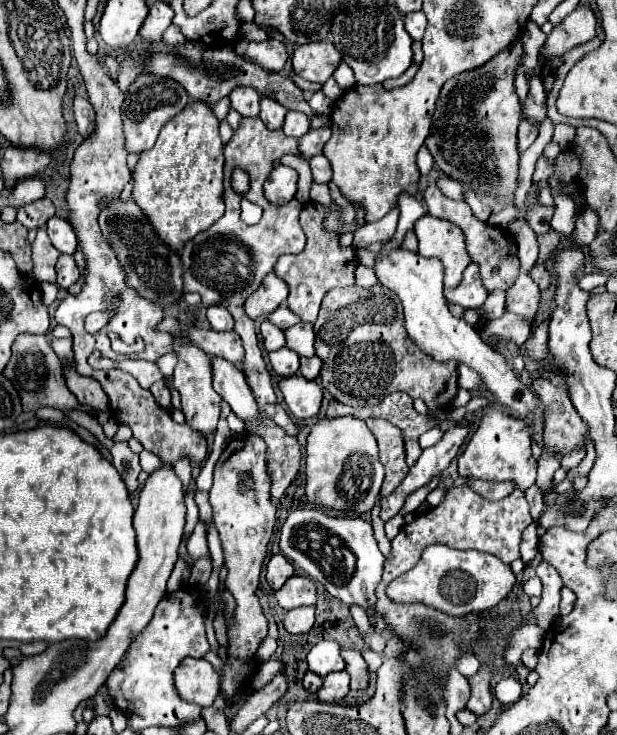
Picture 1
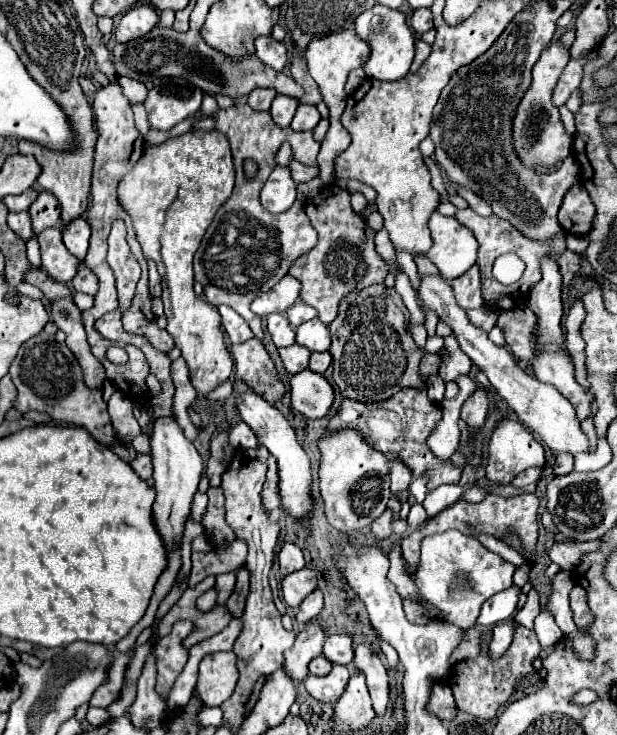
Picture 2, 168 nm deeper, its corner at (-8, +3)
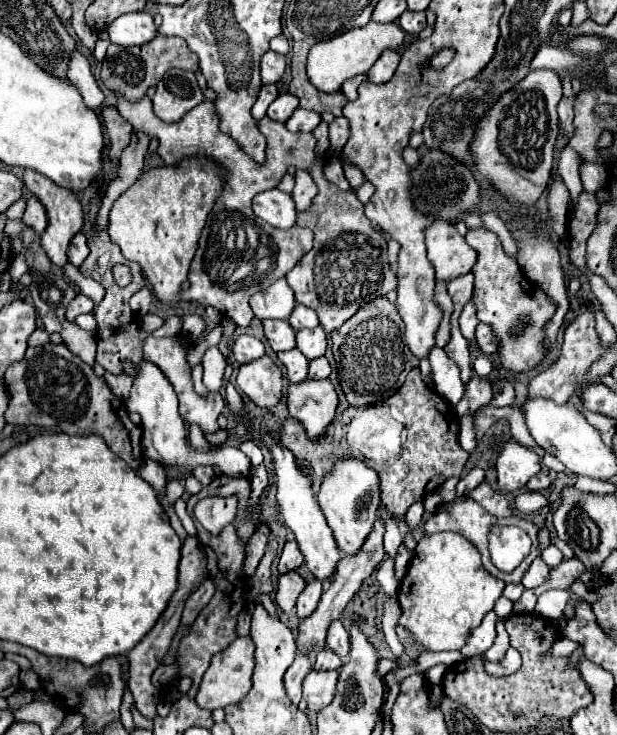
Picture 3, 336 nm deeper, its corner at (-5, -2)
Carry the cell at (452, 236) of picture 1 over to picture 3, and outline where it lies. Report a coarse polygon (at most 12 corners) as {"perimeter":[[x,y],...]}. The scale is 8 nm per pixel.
{"perimeter":[[435,221],[425,231],[437,281],[469,273],[477,253],[455,225]]}

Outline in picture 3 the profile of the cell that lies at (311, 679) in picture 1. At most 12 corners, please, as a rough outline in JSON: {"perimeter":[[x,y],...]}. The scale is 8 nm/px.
{"perimeter":[[323,649],[313,669],[339,669],[341,659],[331,649]]}

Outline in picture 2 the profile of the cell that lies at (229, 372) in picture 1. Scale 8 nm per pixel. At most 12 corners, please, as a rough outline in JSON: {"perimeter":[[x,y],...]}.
{"perimeter":[[248,388],[238,412],[278,460],[282,506],[312,510],[310,462],[284,414]]}

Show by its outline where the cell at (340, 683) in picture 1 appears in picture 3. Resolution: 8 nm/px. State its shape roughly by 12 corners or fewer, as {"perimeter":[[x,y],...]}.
{"perimeter":[[311,669],[303,699],[317,713],[331,703],[337,671]]}

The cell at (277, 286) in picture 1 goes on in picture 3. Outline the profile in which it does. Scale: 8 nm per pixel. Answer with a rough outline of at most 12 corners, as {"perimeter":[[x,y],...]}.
{"perimeter":[[285,279],[251,297],[259,319],[287,319],[295,297]]}

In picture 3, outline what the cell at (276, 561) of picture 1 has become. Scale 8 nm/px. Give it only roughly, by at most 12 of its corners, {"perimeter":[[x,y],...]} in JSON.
{"perimeter":[[287,541],[279,561],[279,573],[299,569],[303,555],[297,541]]}

